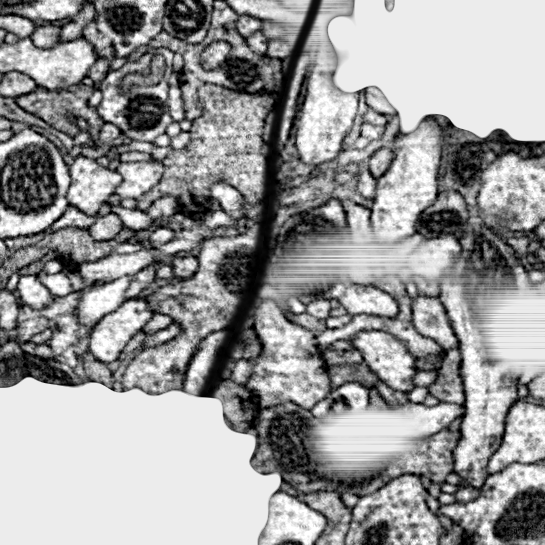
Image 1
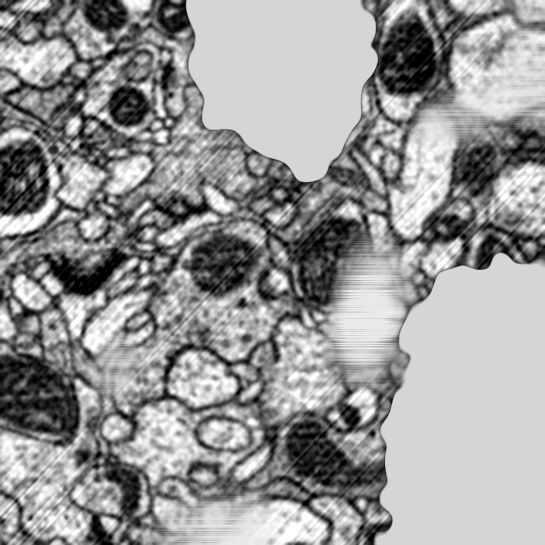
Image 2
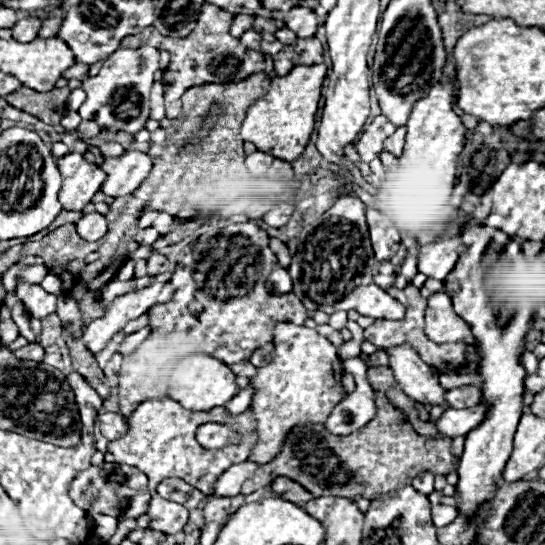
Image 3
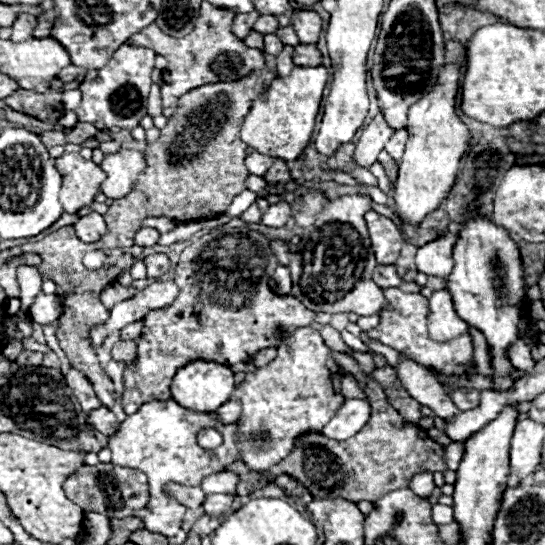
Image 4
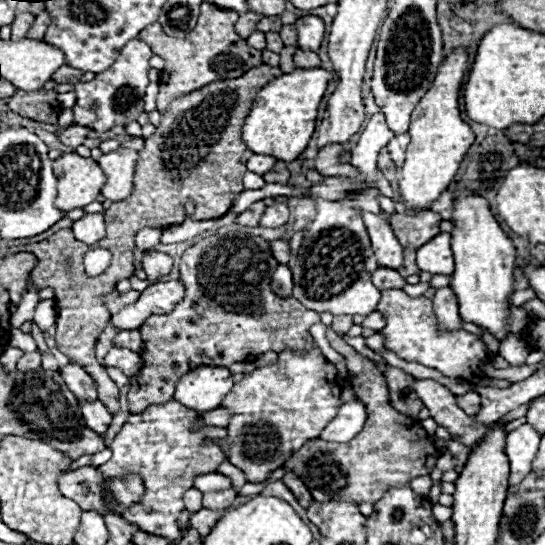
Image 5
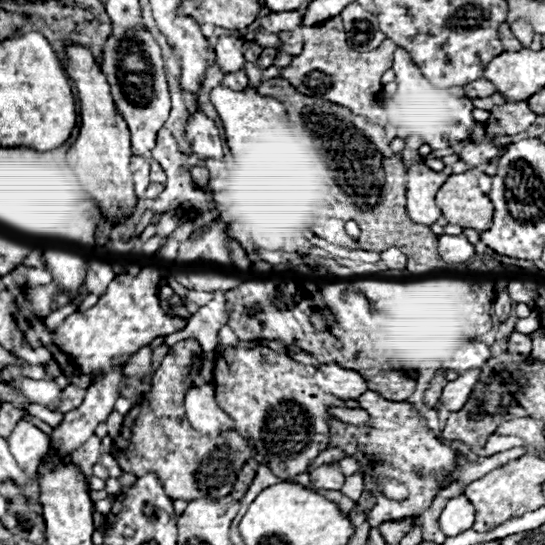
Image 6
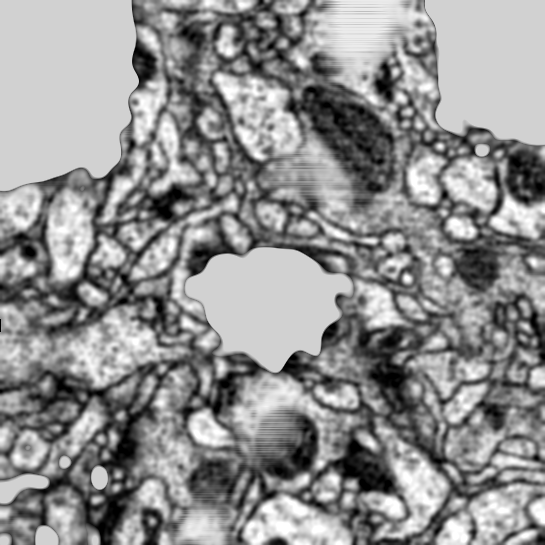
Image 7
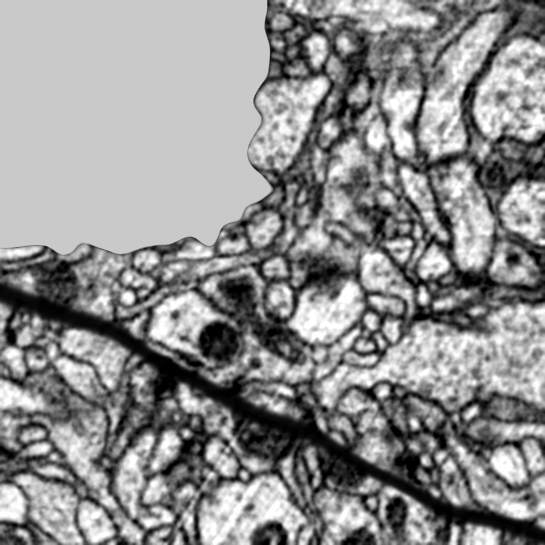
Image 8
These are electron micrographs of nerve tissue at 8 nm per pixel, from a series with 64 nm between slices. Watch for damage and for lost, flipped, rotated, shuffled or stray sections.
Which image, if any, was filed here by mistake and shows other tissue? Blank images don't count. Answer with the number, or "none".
none

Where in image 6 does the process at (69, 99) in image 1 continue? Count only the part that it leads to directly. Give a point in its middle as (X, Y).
(507, 119)

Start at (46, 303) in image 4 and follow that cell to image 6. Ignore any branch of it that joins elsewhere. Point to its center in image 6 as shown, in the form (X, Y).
(502, 304)

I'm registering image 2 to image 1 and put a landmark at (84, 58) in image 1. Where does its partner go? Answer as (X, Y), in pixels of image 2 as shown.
(70, 54)

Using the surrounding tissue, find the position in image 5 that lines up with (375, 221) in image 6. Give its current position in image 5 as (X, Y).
(166, 199)

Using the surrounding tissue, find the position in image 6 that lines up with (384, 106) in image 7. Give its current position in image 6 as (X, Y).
(382, 124)

